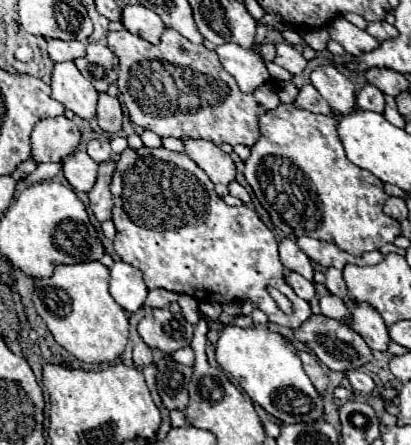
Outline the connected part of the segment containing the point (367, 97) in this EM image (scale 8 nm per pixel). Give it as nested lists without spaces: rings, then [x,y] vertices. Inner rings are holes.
[[[371,84],[363,86],[361,92],[357,94],[357,108],[359,108],[359,110],[371,110],[371,112],[383,114],[385,98],[383,98],[381,90],[377,90],[377,88],[371,86]]]

